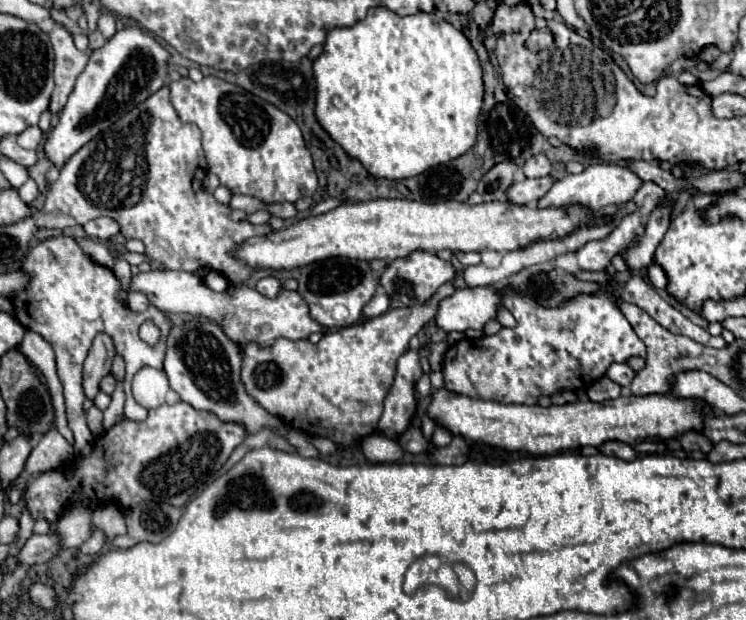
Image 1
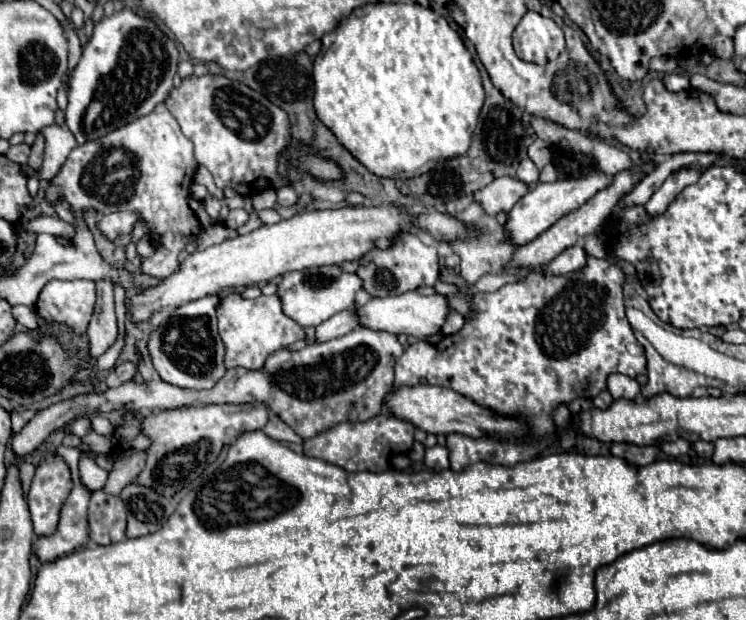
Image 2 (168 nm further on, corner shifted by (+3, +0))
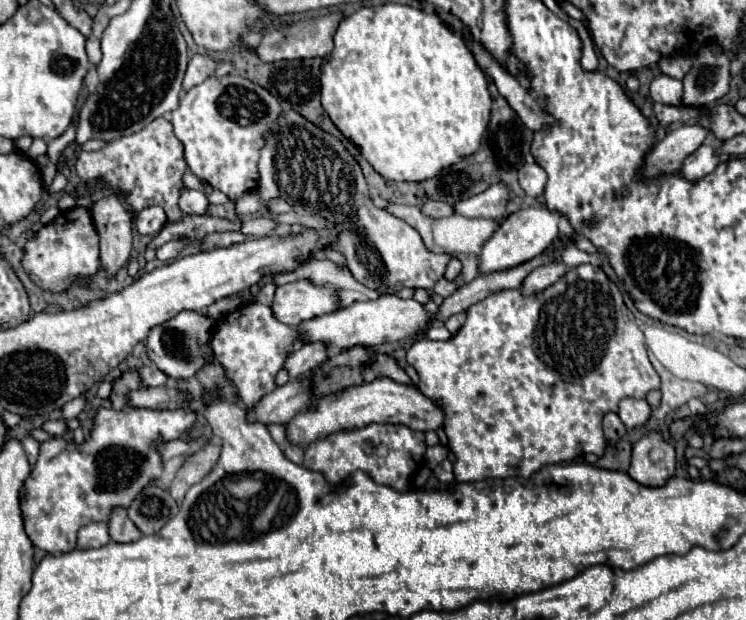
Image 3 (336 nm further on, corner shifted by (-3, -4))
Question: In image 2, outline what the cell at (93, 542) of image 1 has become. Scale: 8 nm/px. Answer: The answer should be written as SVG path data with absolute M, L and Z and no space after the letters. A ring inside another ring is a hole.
M94 492L88 508L88 542L92 544L116 544L126 536L126 506L118 496L106 492Z

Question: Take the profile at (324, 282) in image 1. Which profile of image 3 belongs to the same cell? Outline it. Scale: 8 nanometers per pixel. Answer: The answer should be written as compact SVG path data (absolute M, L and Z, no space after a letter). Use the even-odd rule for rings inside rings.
M298 280L278 286L270 308L276 320L288 326L298 326L304 320L338 310L340 302L336 288L314 286L308 280Z

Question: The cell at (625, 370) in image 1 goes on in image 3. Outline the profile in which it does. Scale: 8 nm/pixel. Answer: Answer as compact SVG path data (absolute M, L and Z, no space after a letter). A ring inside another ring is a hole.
M624 398L620 402L620 410L618 416L620 420L626 424L628 430L634 428L642 428L648 420L650 420L650 406L646 400L632 400L632 398Z

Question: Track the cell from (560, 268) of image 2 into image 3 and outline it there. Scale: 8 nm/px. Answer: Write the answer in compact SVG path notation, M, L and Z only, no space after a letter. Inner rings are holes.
M554 260L552 264L542 264L538 268L534 268L518 286L518 290L522 292L522 296L530 296L530 294L538 294L544 288L548 288L550 284L554 284L562 274L566 272L566 266L560 260Z

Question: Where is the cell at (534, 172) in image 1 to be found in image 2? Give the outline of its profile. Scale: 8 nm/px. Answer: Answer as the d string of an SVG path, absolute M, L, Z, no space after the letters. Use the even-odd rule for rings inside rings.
M522 160L522 164L518 166L518 172L516 172L516 176L522 180L522 182L526 182L526 184L530 184L530 186L534 186L536 182L538 182L538 174L540 174L540 170L536 168L536 164L532 162L532 160Z

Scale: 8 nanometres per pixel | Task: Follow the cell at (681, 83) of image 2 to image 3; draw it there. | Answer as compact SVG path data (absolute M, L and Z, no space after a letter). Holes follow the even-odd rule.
M654 78L650 84L650 96L654 102L678 106L682 96L682 80L676 78Z

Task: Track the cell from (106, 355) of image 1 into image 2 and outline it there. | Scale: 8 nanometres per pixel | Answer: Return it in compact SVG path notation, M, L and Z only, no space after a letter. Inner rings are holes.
M106 280L96 282L96 310L88 326L88 342L90 342L90 358L102 356L118 338L118 324L114 314L114 286Z

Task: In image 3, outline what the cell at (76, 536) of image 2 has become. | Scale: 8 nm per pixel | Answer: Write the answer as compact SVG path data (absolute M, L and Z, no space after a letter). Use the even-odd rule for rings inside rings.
M92 522L86 524L78 532L78 548L100 548L110 542L108 524L106 522Z

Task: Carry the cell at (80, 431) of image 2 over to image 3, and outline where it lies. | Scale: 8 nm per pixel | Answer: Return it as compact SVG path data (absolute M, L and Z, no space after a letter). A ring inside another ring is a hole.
M46 420L42 424L42 430L46 430L50 436L64 436L66 434L66 424L62 420Z

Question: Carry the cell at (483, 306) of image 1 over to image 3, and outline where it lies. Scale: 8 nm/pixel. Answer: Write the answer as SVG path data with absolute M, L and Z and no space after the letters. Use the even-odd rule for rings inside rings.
M386 294L378 300L366 300L366 302L352 302L346 308L338 308L334 312L304 320L298 324L298 340L304 344L308 342L320 342L326 348L334 346L340 350L348 350L354 346L376 346L384 342L398 342L404 338L416 338L416 332L424 328L424 320L428 320L428 312L424 306L412 298L402 300L394 294Z

